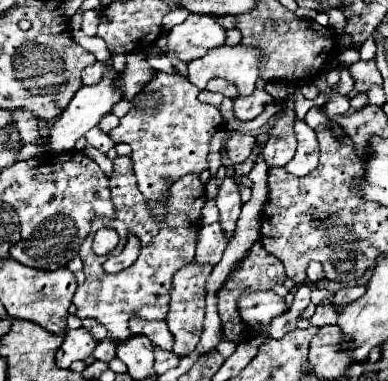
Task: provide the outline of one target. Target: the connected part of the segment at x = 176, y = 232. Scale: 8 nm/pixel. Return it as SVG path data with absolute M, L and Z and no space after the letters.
M114 171L110 177L110 193L112 203L116 209L114 219L122 221L130 235L140 239L140 255L136 263L128 269L124 269L118 275L104 273L98 281L98 285L82 285L78 287L74 295L74 305L78 309L80 319L96 319L108 329L108 337L112 341L126 341L130 337L128 321L132 317L140 319L166 319L168 303L170 303L170 287L172 277L178 269L194 261L194 249L196 249L196 237L202 227L202 223L196 223L200 219L200 211L204 205L204 185L198 179L198 175L186 175L175 181L168 190L169 198L166 203L166 217L159 222L149 213L147 201L138 191L136 177L132 171L118 173Z

